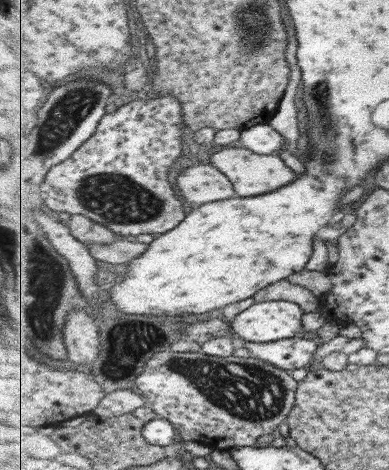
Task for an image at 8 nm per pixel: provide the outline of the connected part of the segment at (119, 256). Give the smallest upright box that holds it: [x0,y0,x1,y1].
[89,239,150,265]

